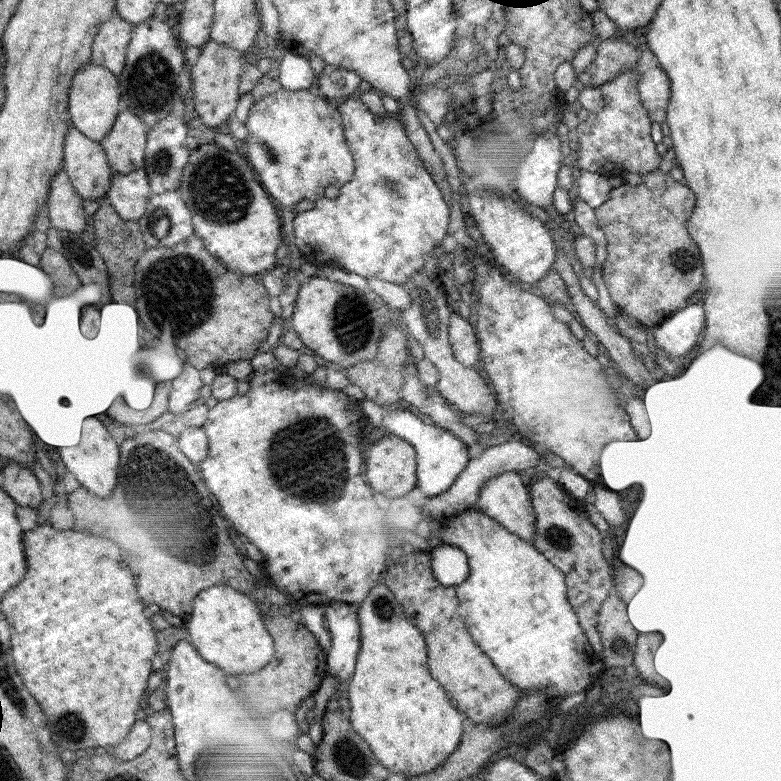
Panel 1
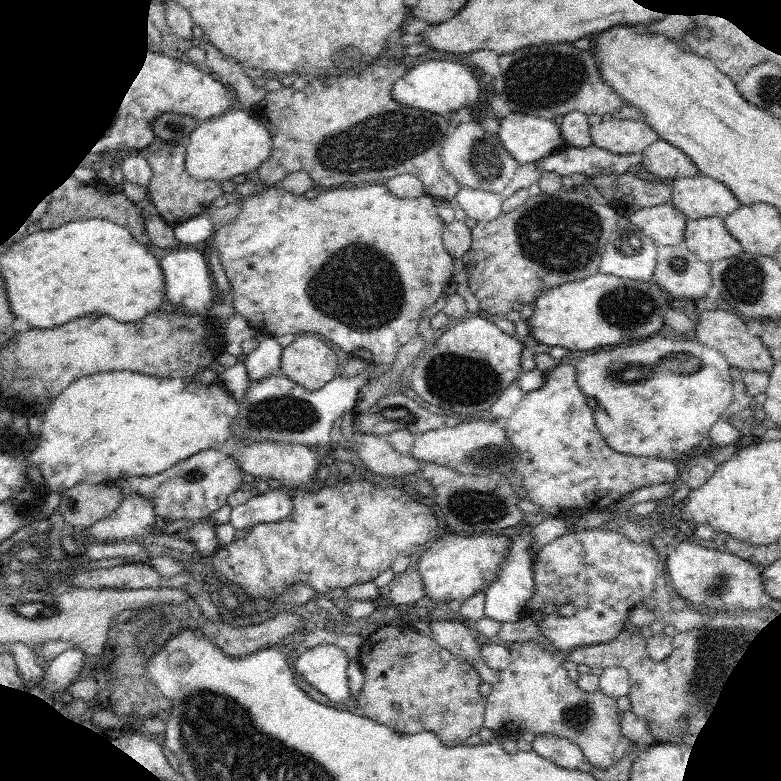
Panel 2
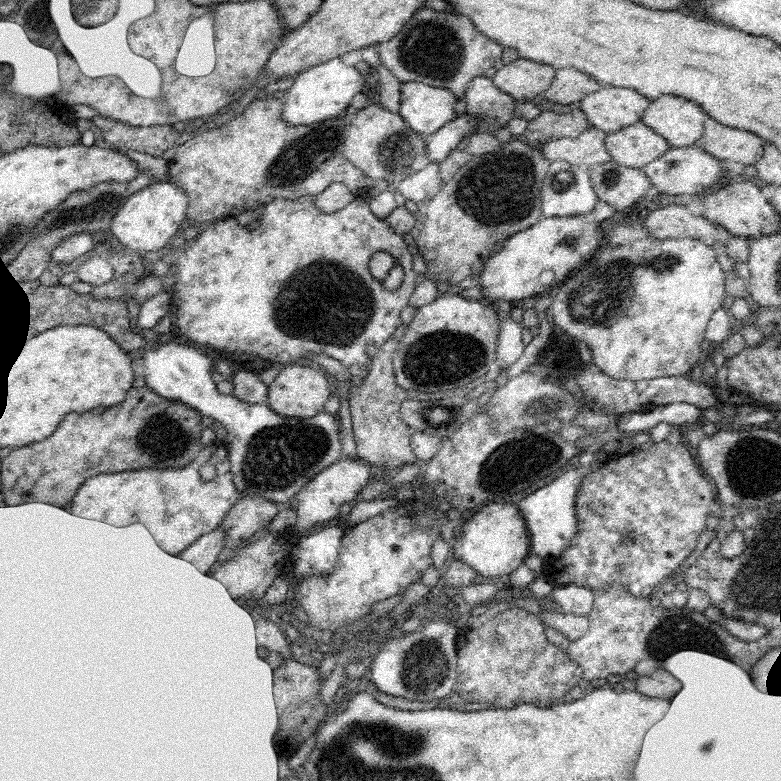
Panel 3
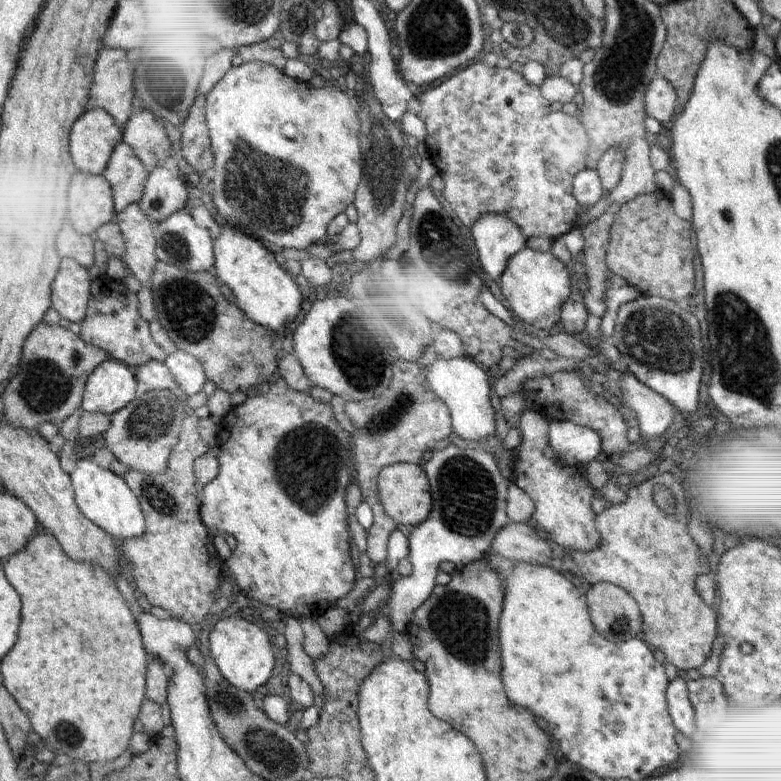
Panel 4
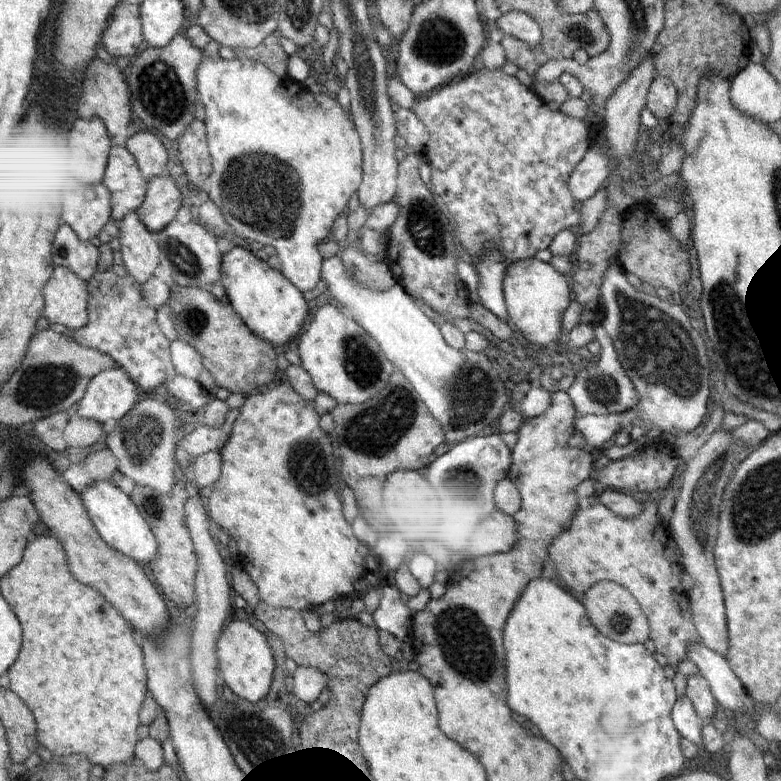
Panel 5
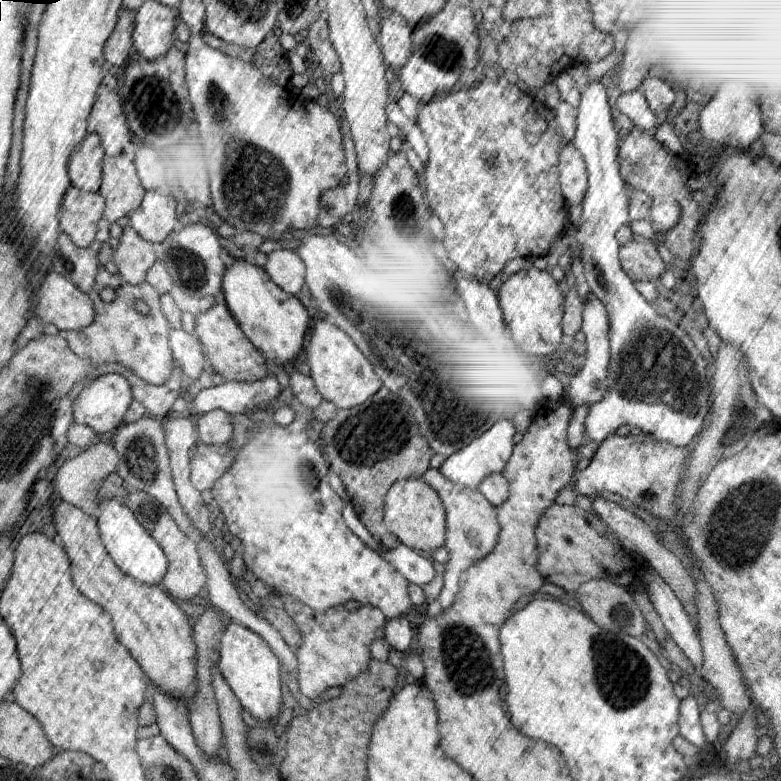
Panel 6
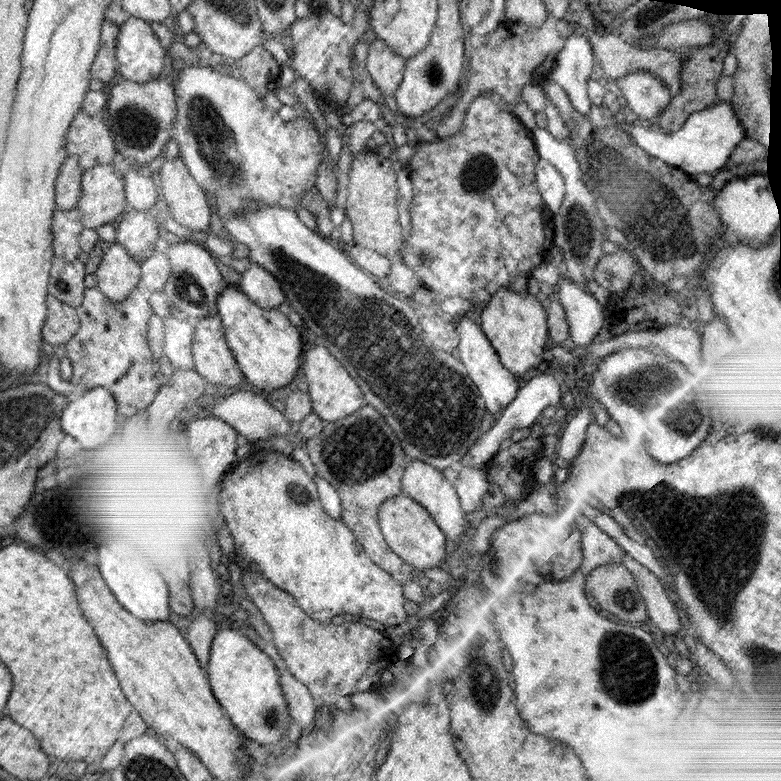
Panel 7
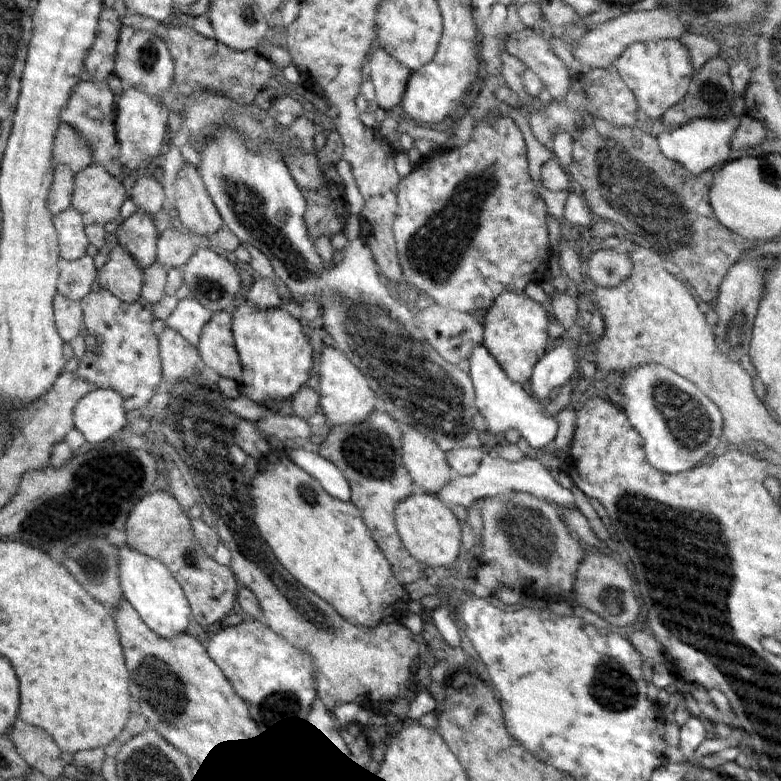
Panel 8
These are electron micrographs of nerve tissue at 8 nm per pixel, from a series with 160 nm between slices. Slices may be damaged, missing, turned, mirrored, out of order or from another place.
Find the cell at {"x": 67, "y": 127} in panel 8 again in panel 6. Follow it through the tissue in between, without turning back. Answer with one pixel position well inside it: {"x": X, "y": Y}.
{"x": 107, "y": 119}

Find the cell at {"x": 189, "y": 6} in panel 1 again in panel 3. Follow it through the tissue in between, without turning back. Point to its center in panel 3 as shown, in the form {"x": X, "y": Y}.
{"x": 739, "y": 207}

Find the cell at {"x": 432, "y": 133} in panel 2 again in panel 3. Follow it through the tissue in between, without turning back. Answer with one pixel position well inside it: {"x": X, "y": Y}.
{"x": 224, "y": 172}

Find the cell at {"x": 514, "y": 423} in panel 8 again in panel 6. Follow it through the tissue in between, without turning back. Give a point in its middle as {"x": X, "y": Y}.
{"x": 485, "y": 317}

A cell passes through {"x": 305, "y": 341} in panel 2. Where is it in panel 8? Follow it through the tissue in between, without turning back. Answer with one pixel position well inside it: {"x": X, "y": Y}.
{"x": 430, "y": 531}

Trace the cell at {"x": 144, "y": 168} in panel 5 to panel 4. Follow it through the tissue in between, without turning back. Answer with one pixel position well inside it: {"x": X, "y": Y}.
{"x": 145, "y": 134}

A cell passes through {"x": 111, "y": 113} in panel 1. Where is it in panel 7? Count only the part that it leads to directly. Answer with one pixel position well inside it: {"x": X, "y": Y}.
{"x": 70, "y": 187}

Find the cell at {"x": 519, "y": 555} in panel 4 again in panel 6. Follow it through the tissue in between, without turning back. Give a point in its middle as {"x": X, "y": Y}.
{"x": 473, "y": 528}

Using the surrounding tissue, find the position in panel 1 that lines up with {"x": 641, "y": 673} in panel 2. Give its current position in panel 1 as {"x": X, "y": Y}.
{"x": 551, "y": 49}

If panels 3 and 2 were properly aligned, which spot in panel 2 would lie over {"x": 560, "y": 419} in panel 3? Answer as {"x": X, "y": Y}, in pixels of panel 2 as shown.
{"x": 542, "y": 472}

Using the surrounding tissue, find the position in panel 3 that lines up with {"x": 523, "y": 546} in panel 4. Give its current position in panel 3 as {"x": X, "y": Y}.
{"x": 225, "y": 510}

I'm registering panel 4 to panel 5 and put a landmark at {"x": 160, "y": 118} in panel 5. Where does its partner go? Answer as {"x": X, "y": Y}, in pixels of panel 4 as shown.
{"x": 160, "y": 118}

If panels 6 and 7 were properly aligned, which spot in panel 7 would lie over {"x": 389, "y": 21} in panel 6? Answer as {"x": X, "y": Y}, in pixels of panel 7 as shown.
{"x": 380, "y": 29}

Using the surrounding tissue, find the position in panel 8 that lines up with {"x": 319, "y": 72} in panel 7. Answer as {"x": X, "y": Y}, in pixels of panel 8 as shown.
{"x": 328, "y": 64}

